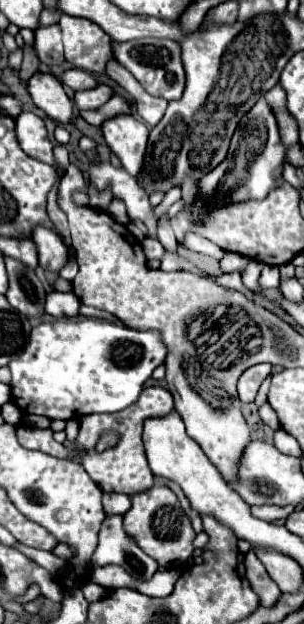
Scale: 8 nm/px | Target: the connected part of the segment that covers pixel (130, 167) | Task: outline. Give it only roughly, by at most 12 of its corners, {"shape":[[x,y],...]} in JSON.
{"shape":[[118,114],[100,128],[124,170],[138,174],[148,126]]}

